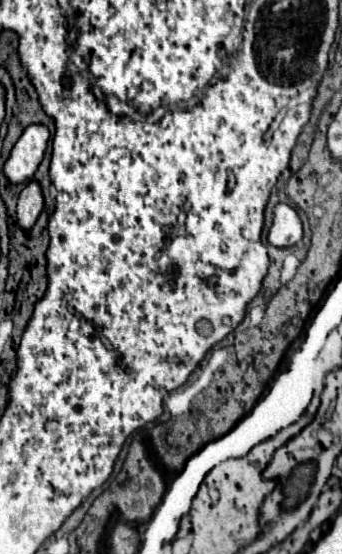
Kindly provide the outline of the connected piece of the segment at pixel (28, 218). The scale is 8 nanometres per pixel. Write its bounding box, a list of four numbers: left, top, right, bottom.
[17,179,43,229]

